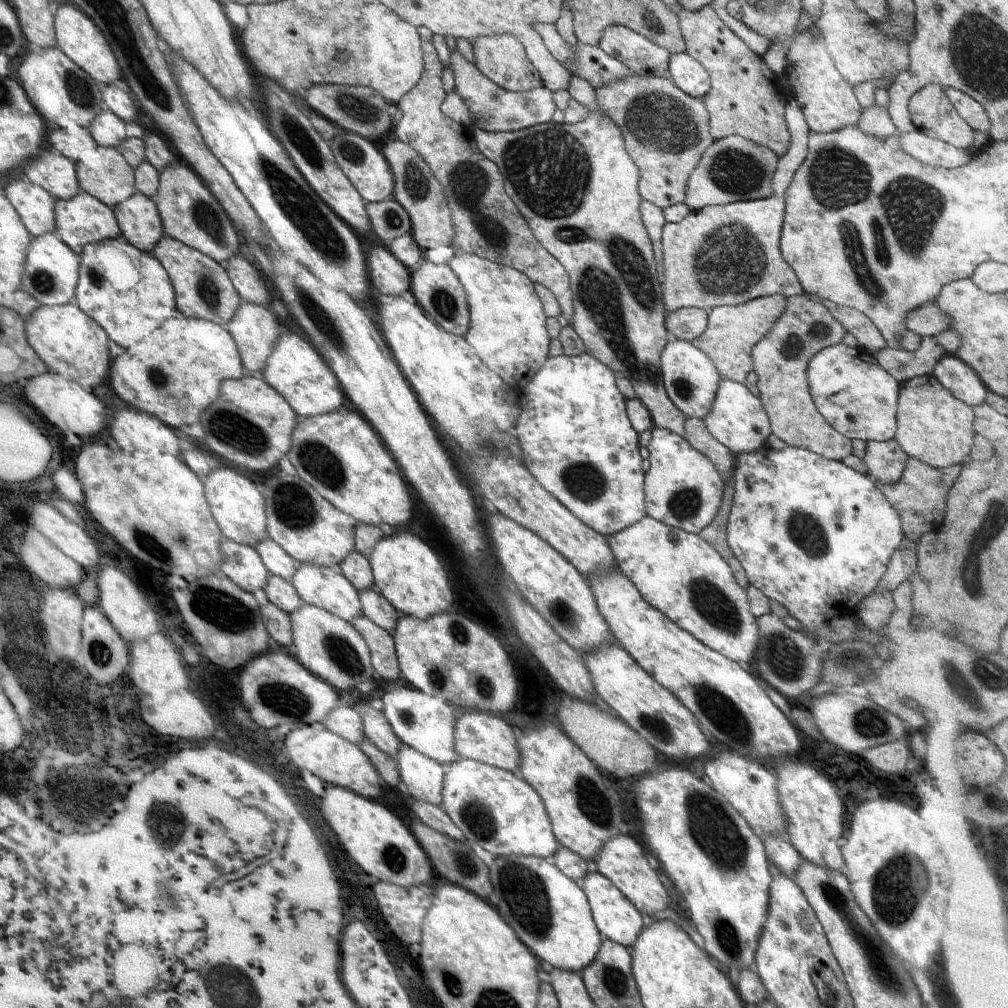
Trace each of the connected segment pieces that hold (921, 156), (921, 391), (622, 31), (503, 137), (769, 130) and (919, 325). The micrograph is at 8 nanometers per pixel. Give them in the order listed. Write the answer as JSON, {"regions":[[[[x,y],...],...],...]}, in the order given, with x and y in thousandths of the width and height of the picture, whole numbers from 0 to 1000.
{"regions":[[[[911,127],[905,131],[892,131],[890,137],[891,145],[901,155],[927,167],[950,167],[964,158],[960,149],[948,147],[930,136],[919,135],[919,132]]],[[[915,372],[893,382],[888,437],[902,453],[927,464],[938,464],[961,457],[966,429],[964,404],[944,393],[927,375]]],[[[620,26],[599,28],[594,47],[636,76],[652,75],[666,79],[665,52]]],[[[566,74],[563,90],[567,98],[585,109],[583,117],[573,123],[538,121],[504,132],[470,126],[467,133],[474,149],[496,168],[502,192],[518,210],[532,238],[563,270],[565,288],[569,294],[567,324],[577,335],[581,348],[625,378],[631,395],[641,404],[651,424],[679,435],[682,413],[667,401],[657,377],[655,352],[662,340],[661,313],[664,310],[659,308],[658,286],[653,282],[648,244],[635,216],[638,198],[633,192],[635,170],[619,147],[617,131],[593,105],[591,88],[581,79]]],[[[700,6],[696,10],[687,11],[675,8],[671,12],[673,16],[673,25],[677,38],[680,40],[681,52],[686,58],[692,60],[704,74],[705,86],[696,98],[703,111],[704,133],[708,139],[712,139],[724,134],[732,134],[740,139],[750,143],[761,145],[767,149],[773,156],[778,155],[784,145],[784,131],[780,123],[779,107],[782,97],[772,83],[772,74],[768,73],[759,63],[757,57],[746,52],[718,22],[706,10],[706,7]]],[[[919,300],[917,304],[907,306],[905,310],[899,312],[899,325],[915,335],[925,335],[942,323],[940,313],[927,304],[927,301]]]]}

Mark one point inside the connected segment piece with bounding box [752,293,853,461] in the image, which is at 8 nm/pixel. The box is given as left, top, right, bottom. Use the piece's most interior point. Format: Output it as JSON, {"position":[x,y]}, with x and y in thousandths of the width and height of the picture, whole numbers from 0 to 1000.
{"position":[775,355]}

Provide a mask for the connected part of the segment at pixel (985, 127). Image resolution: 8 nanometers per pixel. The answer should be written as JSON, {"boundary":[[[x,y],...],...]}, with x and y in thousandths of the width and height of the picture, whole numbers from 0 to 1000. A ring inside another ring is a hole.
{"boundary":[[[936,87],[936,89],[948,111],[954,116],[954,119],[958,120],[958,123],[962,124],[962,127],[981,133],[983,126],[981,115],[968,99],[946,87]]]}

